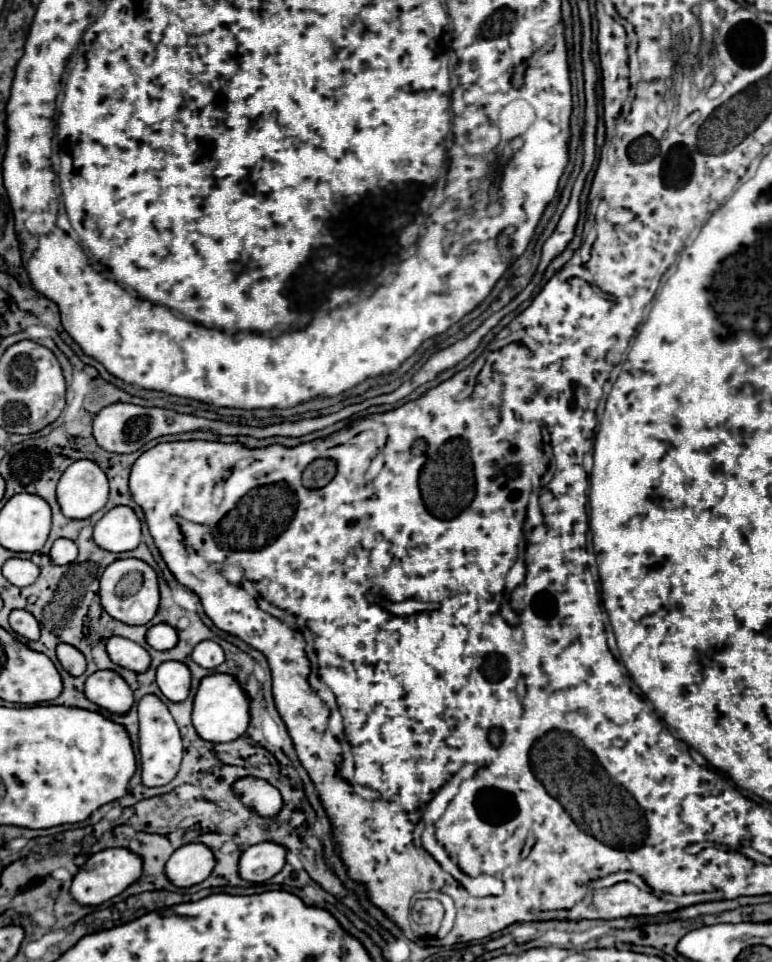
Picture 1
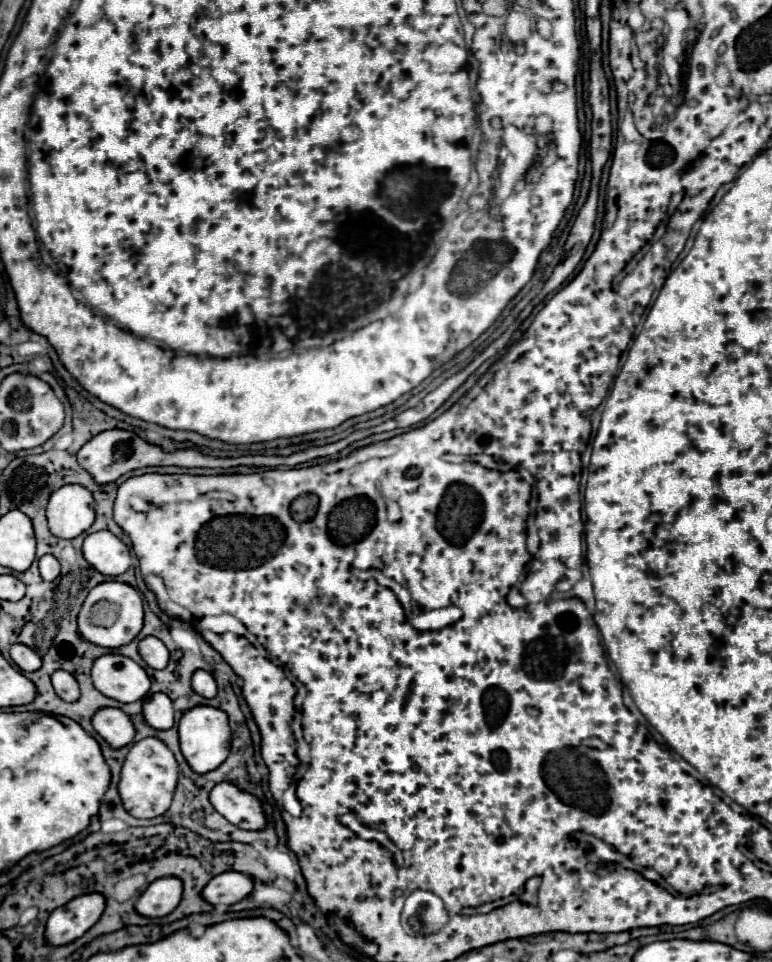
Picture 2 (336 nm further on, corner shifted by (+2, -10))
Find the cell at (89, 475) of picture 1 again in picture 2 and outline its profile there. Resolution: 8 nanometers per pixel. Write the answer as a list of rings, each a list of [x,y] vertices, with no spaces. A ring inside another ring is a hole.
[[[67,484],[55,490],[47,502],[47,524],[57,538],[77,538],[95,520],[93,496],[79,484]]]

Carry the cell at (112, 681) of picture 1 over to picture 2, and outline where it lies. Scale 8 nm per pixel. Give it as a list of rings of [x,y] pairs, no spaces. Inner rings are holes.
[[[101,708],[93,716],[93,728],[115,750],[131,744],[135,736],[135,728],[129,716],[125,716],[125,712],[117,708]]]

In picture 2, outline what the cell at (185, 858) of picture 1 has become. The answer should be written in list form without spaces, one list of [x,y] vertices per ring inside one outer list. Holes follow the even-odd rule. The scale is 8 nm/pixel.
[[[161,878],[147,886],[147,890],[135,902],[137,914],[145,918],[161,918],[173,912],[181,900],[183,884],[177,878]]]

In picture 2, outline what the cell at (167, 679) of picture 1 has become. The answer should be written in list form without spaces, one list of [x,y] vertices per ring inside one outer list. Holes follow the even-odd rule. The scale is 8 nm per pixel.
[[[163,692],[151,694],[143,702],[143,720],[155,730],[169,730],[173,726],[173,702]]]

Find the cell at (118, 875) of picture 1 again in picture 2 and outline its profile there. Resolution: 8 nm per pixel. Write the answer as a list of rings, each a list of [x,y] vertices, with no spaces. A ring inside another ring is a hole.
[[[97,894],[77,896],[63,908],[53,910],[45,926],[45,942],[51,946],[65,946],[81,938],[103,914],[105,898]]]

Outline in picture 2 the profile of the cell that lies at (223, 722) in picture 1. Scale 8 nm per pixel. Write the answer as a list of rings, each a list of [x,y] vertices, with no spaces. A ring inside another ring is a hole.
[[[195,706],[187,710],[179,720],[179,744],[181,744],[183,758],[187,760],[193,772],[205,774],[215,770],[219,764],[227,760],[231,750],[231,730],[229,730],[227,714],[211,706]]]

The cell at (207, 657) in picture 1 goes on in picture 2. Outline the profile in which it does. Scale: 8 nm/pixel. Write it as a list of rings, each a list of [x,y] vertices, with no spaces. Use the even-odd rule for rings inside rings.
[[[197,670],[193,674],[193,692],[203,696],[203,698],[213,698],[217,694],[215,678],[209,672],[205,672],[205,670]]]

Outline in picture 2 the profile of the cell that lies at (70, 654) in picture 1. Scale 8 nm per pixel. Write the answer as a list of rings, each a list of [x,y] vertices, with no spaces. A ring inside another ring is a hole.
[[[57,670],[51,676],[51,682],[53,682],[53,688],[55,688],[57,696],[63,698],[65,702],[75,702],[79,698],[79,684],[77,684],[77,680],[69,672]]]

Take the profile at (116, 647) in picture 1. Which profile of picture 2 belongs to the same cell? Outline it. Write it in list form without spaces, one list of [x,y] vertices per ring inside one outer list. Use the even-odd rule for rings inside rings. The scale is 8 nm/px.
[[[105,654],[97,658],[91,668],[91,678],[93,686],[101,694],[123,704],[145,698],[151,686],[149,676],[139,664],[117,654]]]

